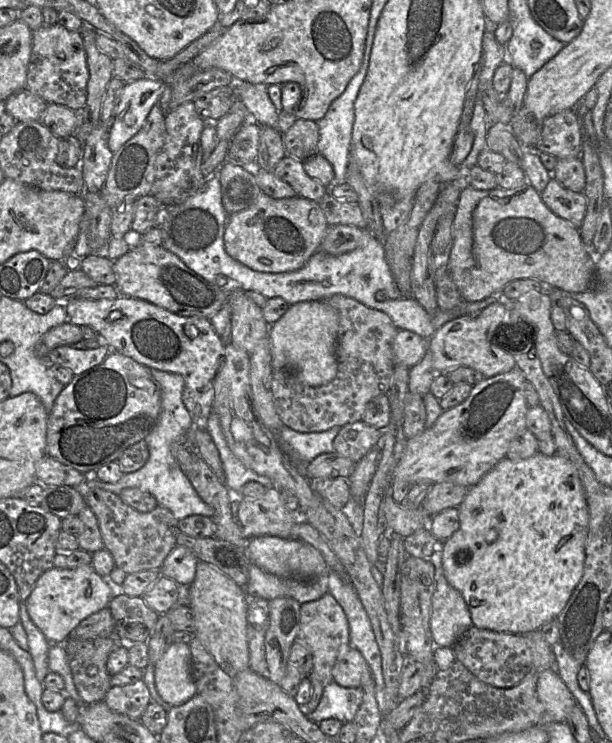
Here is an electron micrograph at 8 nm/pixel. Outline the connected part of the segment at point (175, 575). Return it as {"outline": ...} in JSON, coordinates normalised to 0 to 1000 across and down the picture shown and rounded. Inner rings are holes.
{"outline":[[[288,734],[270,751],[260,770],[306,793],[319,779],[324,755],[310,739]]]}

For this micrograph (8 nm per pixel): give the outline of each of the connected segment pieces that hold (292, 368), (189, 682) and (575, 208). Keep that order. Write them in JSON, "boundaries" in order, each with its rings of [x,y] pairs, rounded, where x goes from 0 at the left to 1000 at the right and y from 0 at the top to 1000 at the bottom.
{"boundaries":[[[[497,405],[474,410],[466,423],[441,439],[441,471],[448,498],[471,498],[497,517],[520,521],[541,514],[552,497],[549,460],[552,420],[531,405]]],[[[281,865],[255,891],[253,925],[276,952],[296,950],[322,935],[310,867]]],[[[900,234],[900,242],[882,264],[902,287],[948,308],[959,284],[959,269],[953,260],[922,253]]]]}

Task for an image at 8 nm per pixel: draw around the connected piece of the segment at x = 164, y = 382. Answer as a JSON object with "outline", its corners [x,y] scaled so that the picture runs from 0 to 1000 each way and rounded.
{"outline":[[[247,495],[247,502],[261,518],[263,556],[255,573],[235,591],[243,604],[243,616],[239,624],[221,635],[201,638],[191,650],[172,650],[157,645],[155,641],[147,641],[119,657],[137,670],[155,657],[180,661],[190,666],[194,666],[204,657],[225,657],[253,669],[258,680],[278,686],[291,701],[312,693],[332,693],[346,697],[350,692],[348,684],[327,670],[279,608],[281,596],[301,594],[319,568],[317,561],[302,548],[297,538],[302,511],[292,503],[252,495]]]}

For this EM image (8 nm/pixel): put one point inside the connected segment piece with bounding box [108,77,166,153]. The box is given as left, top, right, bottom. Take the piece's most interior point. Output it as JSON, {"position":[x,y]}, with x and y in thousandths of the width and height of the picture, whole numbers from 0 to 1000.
{"position":[225,132]}

